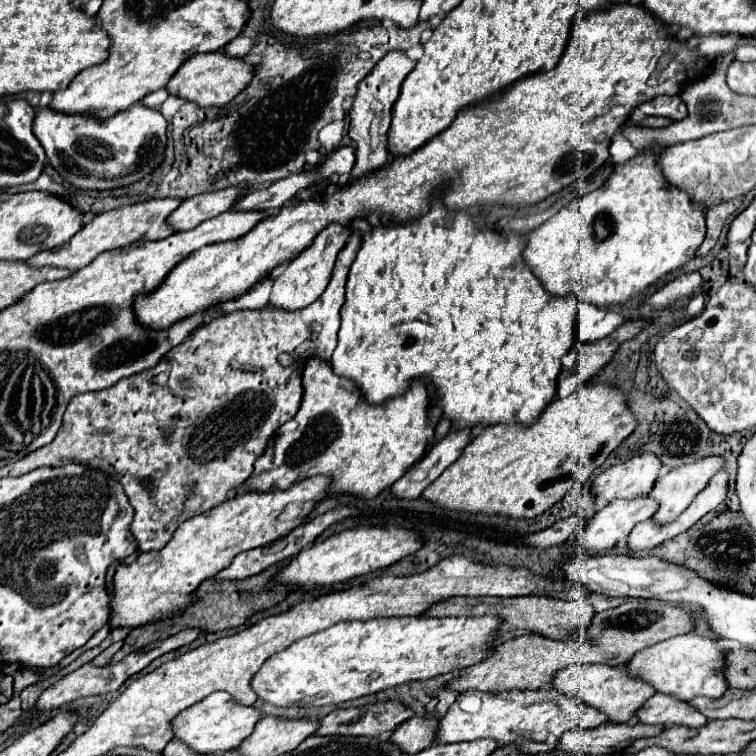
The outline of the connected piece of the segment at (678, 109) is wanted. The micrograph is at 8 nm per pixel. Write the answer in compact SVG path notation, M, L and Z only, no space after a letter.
M677 95L675 97L657 97L653 103L645 103L643 109L645 109L645 115L667 117L671 121L681 121L687 115L687 107L681 101L681 97Z

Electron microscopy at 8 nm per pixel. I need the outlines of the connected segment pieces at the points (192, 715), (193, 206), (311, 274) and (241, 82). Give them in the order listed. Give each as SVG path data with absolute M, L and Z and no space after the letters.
M217 691L205 697L203 701L195 703L187 711L183 711L175 719L173 731L175 731L175 739L181 739L197 753L219 753L219 751L225 753L237 749L243 743L243 739L247 739L253 733L255 723L261 719L261 715L263 713L257 707L241 705L229 693Z
M227 187L223 191L195 195L191 199L185 199L181 207L171 213L169 223L175 227L175 231L187 231L203 223L205 219L217 217L219 213L229 211L241 195L245 195L249 187Z
M331 223L331 227L325 227L311 243L311 247L307 247L307 251L301 251L295 259L289 261L287 267L283 267L275 281L273 281L273 293L271 293L271 301L269 305L273 307L281 307L285 311L295 311L295 309L303 309L307 305L311 305L327 287L329 279L331 279L331 271L335 265L335 257L339 253L339 249L343 249L343 245L347 243L351 235L349 227L343 227L339 223Z
M223 51L199 53L199 55L193 55L191 59L187 59L179 67L179 71L167 83L167 91L171 95L195 101L201 107L223 107L251 83L255 71L257 71L255 65L249 65L243 59L227 57Z

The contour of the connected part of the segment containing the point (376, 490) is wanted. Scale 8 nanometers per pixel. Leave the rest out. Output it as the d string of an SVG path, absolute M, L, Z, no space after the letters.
M311 357L303 367L303 401L297 415L279 429L237 495L247 491L289 489L305 477L329 475L333 479L331 495L353 493L373 499L401 479L433 445L441 411L437 405L431 405L429 419L427 409L427 385L419 379L411 381L411 387L403 395L373 405L351 379L335 375L329 361Z

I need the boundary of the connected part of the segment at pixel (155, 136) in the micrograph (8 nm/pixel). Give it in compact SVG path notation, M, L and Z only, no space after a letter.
M137 103L125 111L119 111L111 119L95 119L89 115L63 115L61 111L51 111L49 107L45 107L45 109L37 111L35 121L33 121L33 133L39 139L39 143L43 145L51 167L67 183L71 183L79 189L87 189L87 191L125 187L125 185L153 173L153 169L159 167L163 161L165 143L167 143L165 129L167 129L165 117L157 109L149 109L141 103Z

